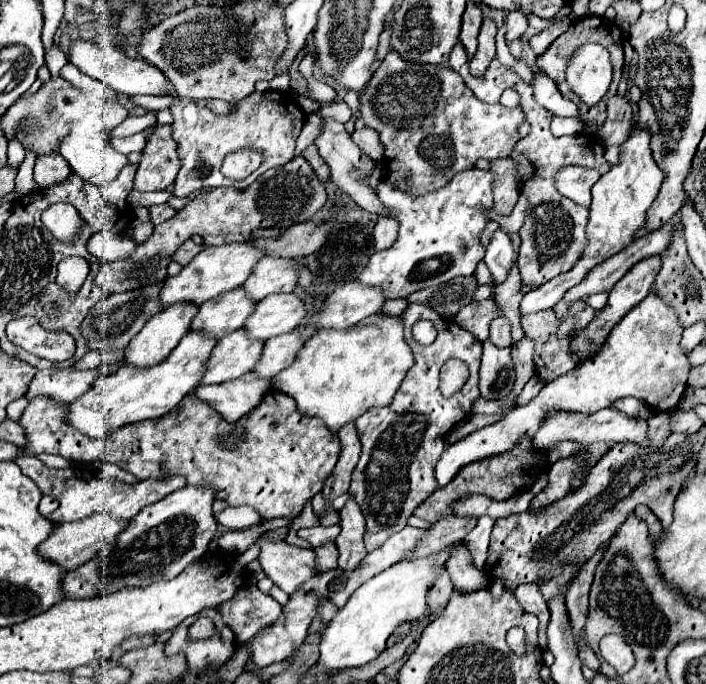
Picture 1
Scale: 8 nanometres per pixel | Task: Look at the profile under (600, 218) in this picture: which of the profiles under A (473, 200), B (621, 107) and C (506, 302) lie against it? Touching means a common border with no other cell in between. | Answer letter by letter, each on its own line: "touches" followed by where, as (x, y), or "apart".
A: apart
B: touches (629, 135)
C: touches (519, 305)

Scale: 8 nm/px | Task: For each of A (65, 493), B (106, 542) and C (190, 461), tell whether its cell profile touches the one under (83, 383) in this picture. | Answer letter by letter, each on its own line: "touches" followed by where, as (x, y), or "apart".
A: apart
B: apart
C: touches (49, 400)

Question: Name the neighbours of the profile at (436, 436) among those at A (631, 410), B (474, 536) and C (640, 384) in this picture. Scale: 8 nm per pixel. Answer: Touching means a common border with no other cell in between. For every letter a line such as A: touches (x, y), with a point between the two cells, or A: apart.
A: apart
B: apart
C: touches (435, 465)

